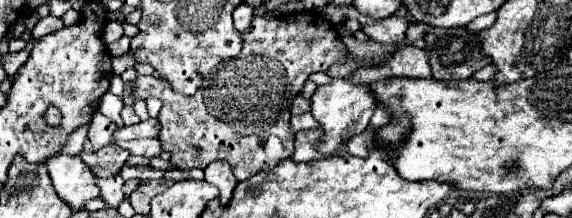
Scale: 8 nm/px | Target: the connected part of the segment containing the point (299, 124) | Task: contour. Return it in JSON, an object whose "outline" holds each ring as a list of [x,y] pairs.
{"outline":[[[304,113],[304,115],[292,117],[290,127],[294,129],[294,133],[298,133],[298,131],[304,131],[304,129],[318,129],[318,123],[314,121],[314,117],[310,113]]]}

